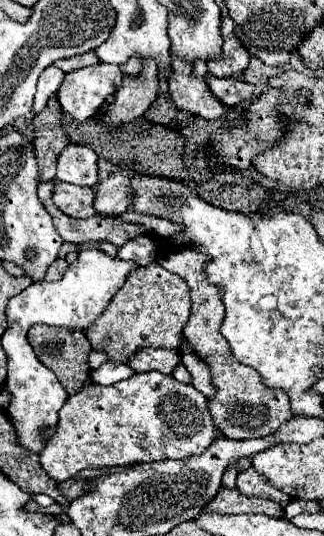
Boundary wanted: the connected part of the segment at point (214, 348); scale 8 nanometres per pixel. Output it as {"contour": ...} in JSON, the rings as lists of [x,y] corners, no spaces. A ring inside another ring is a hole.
{"contour":[[[180,247],[176,251],[170,251],[158,257],[158,263],[166,271],[180,275],[190,287],[192,313],[184,327],[184,337],[190,341],[194,353],[210,365],[212,379],[216,385],[216,397],[212,397],[208,403],[214,425],[220,431],[224,431],[228,439],[262,438],[274,435],[280,429],[280,425],[284,425],[286,421],[294,417],[290,409],[290,397],[284,389],[272,389],[264,385],[262,377],[252,367],[246,367],[234,359],[228,341],[220,333],[220,325],[224,319],[224,303],[222,303],[224,289],[206,279],[204,265],[208,261],[210,261],[208,255],[188,249],[188,247]],[[254,425],[260,425],[260,427],[254,427]]]}

